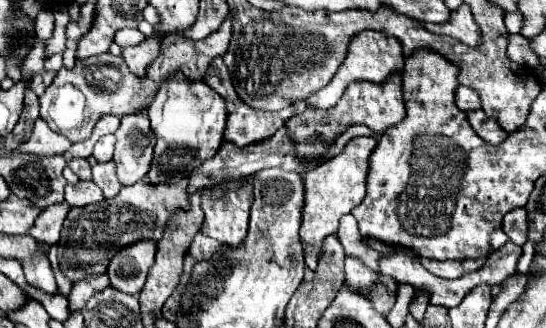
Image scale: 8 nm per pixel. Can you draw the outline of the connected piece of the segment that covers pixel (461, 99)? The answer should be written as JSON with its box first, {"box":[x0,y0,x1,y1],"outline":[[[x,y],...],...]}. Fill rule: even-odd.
{"box":[455,86,481,112],"outline":[[[457,86],[457,90],[455,90],[455,104],[463,112],[471,112],[471,110],[481,108],[479,98],[477,98],[477,92],[475,90],[469,90],[465,86]]]}

